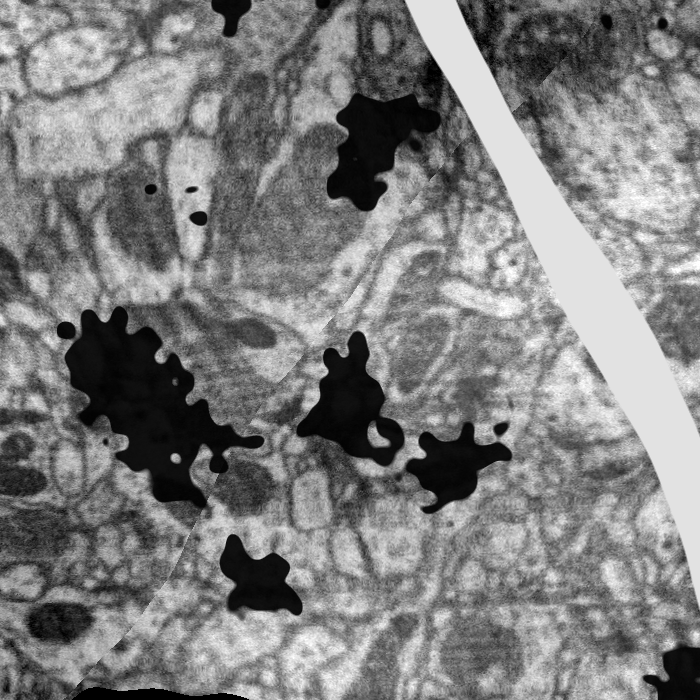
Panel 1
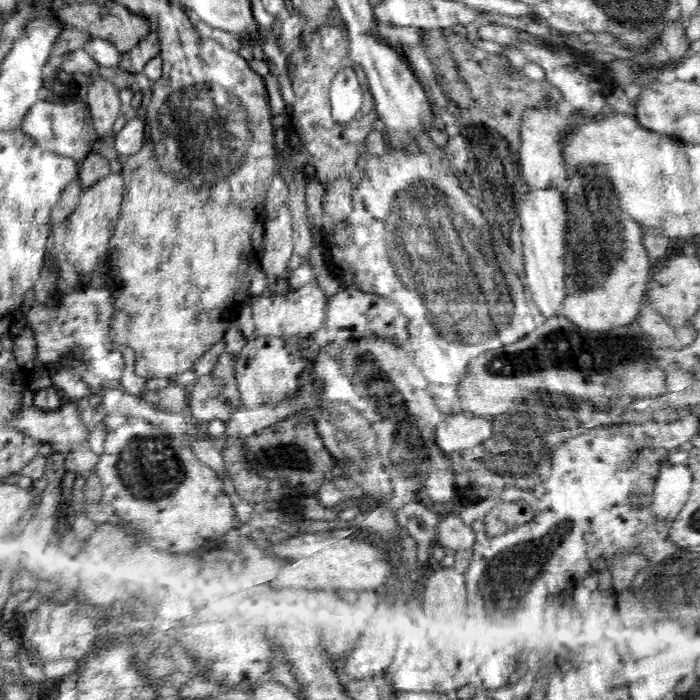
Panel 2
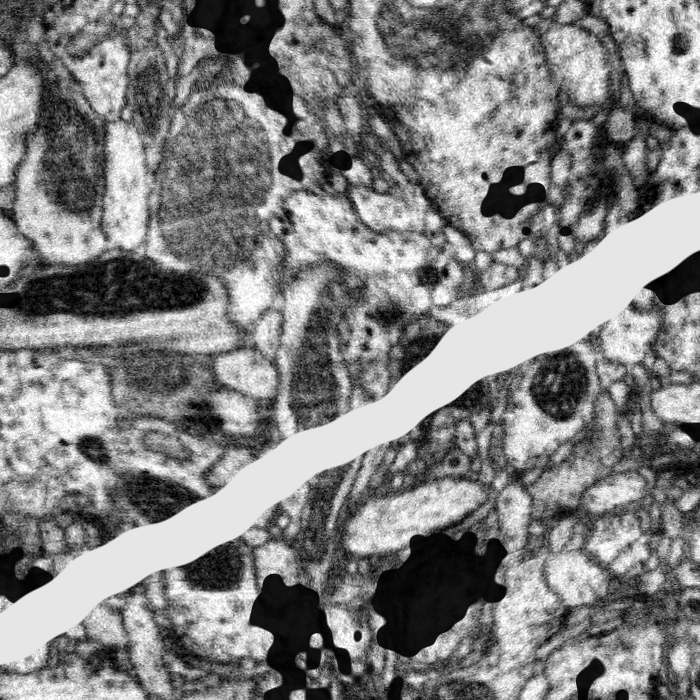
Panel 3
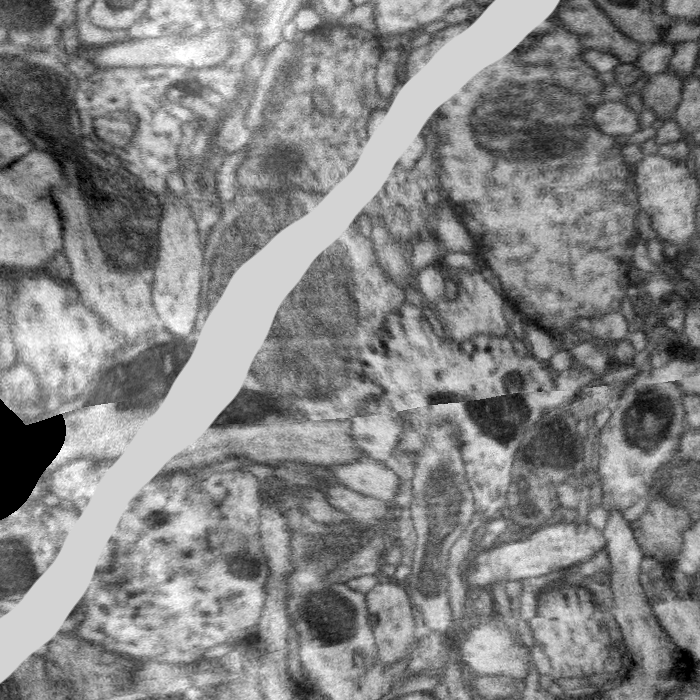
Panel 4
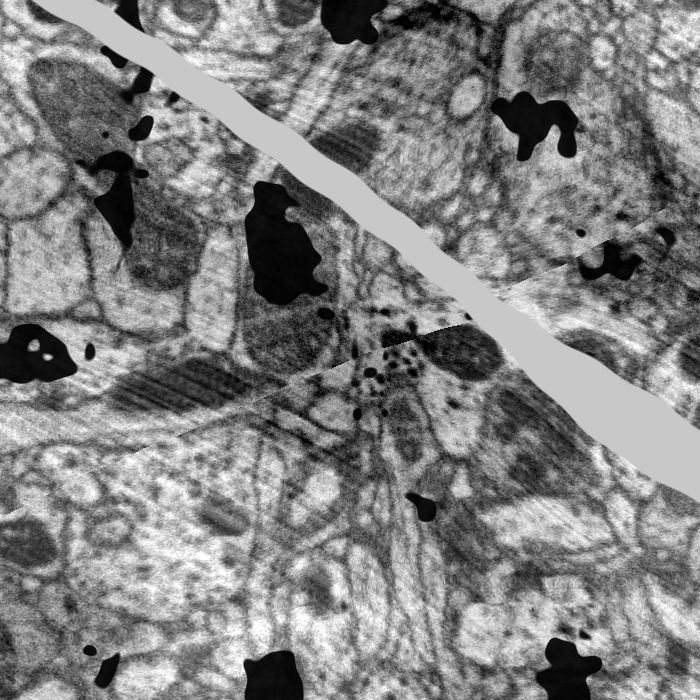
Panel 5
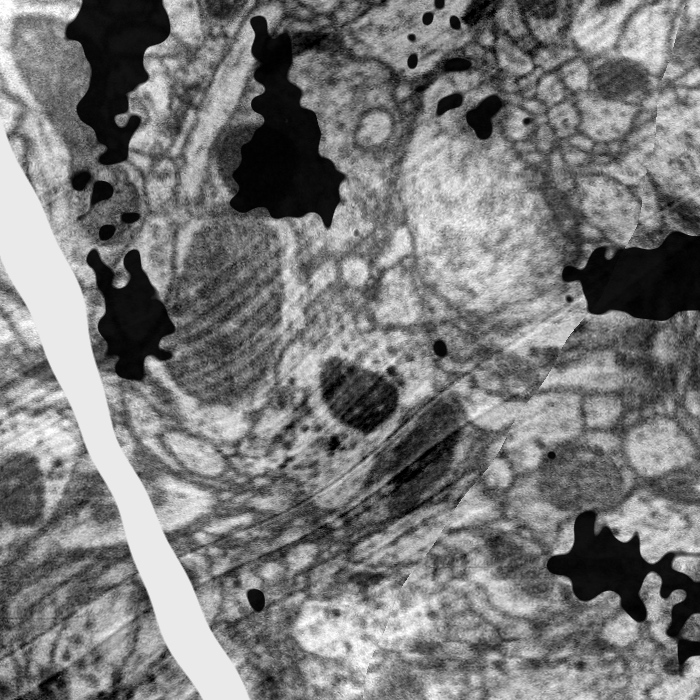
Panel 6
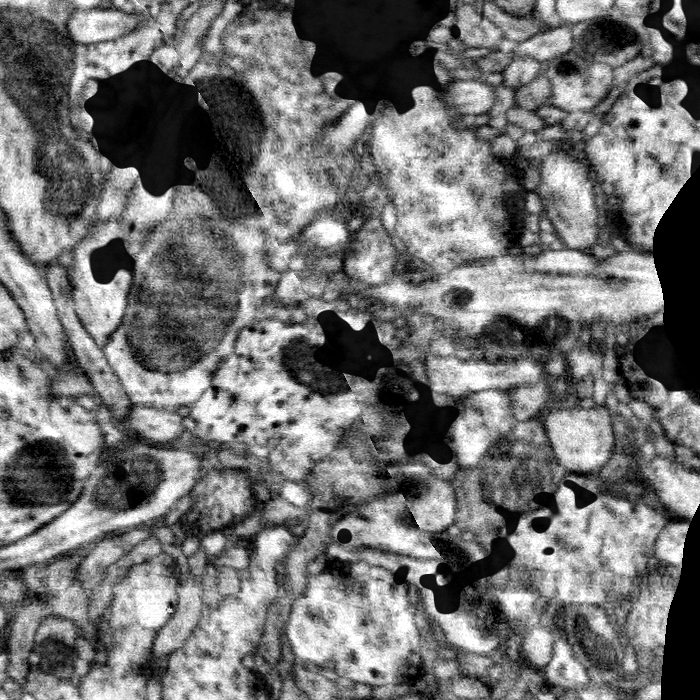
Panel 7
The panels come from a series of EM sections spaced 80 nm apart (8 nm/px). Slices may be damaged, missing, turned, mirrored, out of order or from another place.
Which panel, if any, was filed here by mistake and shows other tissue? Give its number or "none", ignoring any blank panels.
none

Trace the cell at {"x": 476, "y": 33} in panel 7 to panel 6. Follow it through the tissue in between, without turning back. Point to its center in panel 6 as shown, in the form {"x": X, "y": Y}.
{"x": 512, "y": 60}

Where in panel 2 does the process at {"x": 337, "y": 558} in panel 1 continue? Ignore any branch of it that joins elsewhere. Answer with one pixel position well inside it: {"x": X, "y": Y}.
{"x": 378, "y": 645}

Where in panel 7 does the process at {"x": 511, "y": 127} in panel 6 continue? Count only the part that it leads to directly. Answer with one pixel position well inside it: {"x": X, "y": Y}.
{"x": 471, "y": 98}

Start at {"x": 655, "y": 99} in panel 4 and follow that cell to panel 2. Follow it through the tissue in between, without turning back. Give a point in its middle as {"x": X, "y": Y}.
{"x": 105, "y": 104}

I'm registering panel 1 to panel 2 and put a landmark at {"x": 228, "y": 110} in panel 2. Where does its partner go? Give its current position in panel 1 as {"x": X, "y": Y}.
{"x": 533, "y": 41}

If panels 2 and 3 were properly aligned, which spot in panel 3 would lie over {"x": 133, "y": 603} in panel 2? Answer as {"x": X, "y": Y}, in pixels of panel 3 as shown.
{"x": 554, "y": 533}

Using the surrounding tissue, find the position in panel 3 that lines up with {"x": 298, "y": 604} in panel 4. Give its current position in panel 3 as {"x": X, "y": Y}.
{"x": 145, "y": 497}

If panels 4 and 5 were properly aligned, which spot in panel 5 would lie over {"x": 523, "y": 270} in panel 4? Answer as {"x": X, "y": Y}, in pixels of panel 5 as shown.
{"x": 550, "y": 217}

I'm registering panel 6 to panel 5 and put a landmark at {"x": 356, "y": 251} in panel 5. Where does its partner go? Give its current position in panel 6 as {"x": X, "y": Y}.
{"x": 306, "y": 254}

